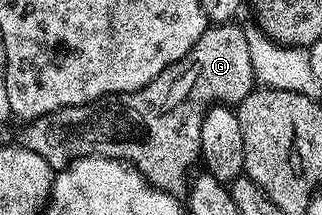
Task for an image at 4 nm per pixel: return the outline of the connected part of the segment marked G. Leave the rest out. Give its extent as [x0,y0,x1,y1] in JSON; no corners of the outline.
[21,24,256,196]

